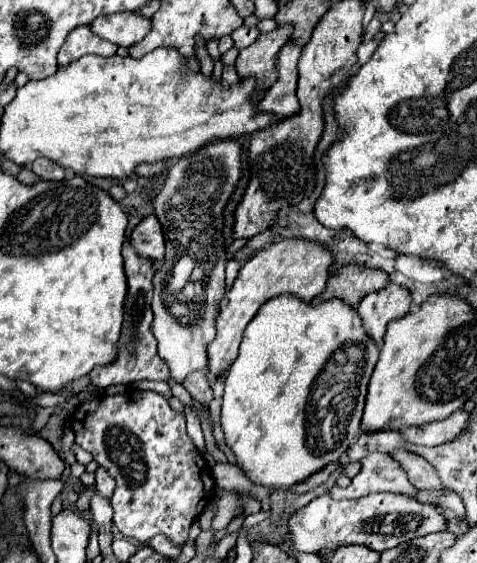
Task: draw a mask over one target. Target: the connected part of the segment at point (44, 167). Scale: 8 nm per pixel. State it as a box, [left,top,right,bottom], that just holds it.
[31,159,65,181]

